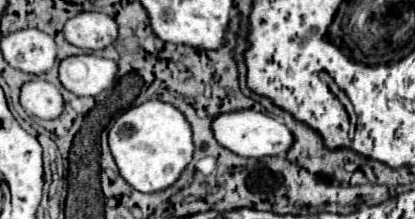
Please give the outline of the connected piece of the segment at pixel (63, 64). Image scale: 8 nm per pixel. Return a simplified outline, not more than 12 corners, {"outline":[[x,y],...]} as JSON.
{"outline":[[98,55],[60,61],[58,79],[74,95],[114,85],[118,65]]}

